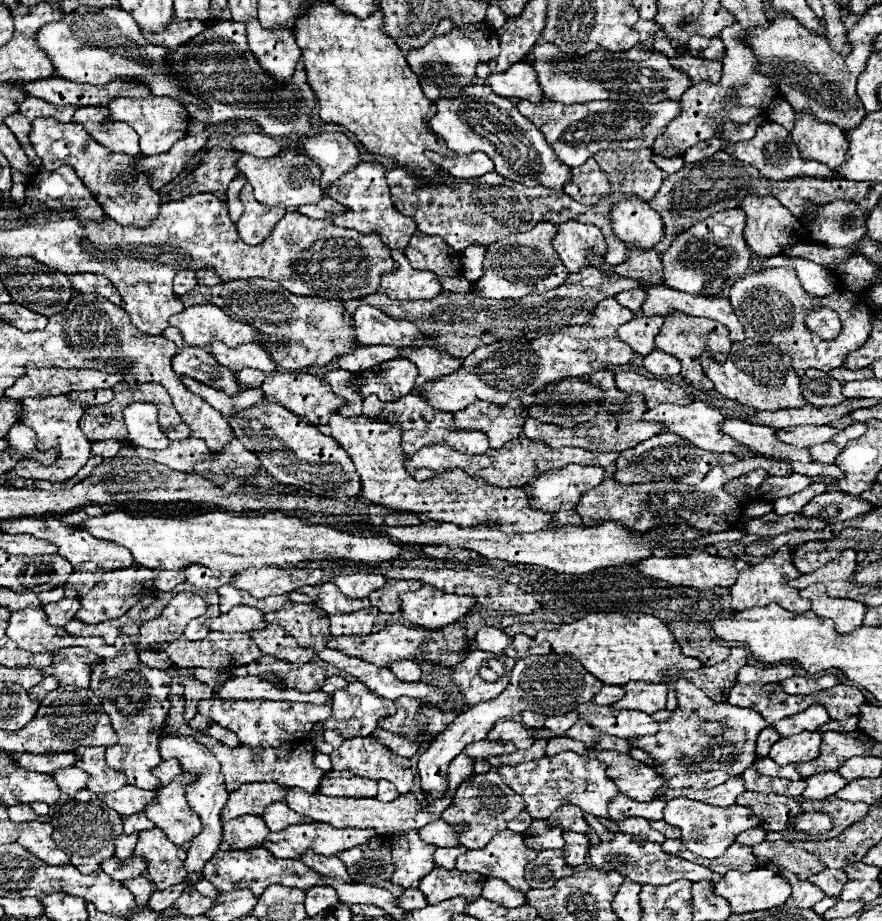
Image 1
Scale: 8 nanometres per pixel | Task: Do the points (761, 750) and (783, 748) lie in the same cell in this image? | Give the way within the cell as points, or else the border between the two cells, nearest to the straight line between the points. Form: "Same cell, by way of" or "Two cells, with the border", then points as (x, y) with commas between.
Two cells, with the border (768, 757), (772, 745), (774, 745), (774, 743), (776, 743), (776, 741), (778, 741), (778, 739), (781, 739), (782, 737)

